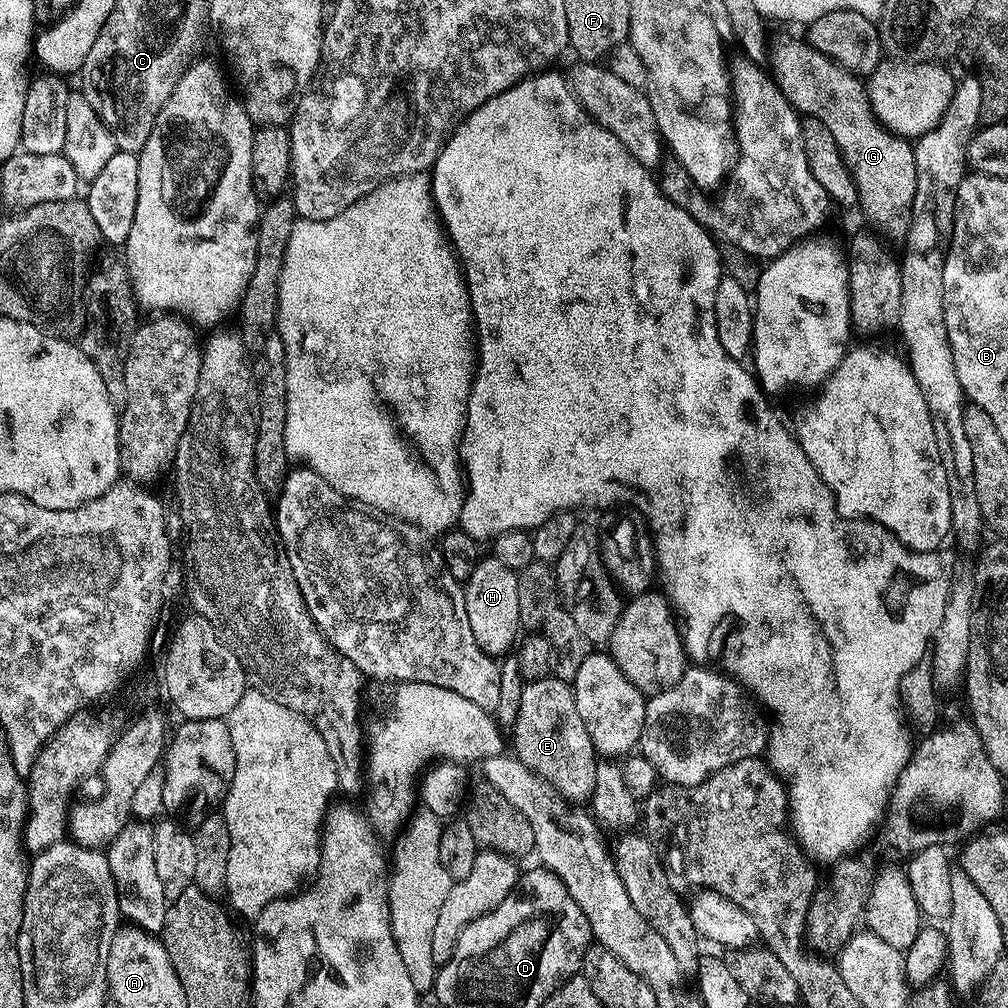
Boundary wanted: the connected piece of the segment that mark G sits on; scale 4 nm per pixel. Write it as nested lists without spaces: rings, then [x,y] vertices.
[[[786,42],[773,49],[773,75],[780,92],[797,113],[818,118],[833,135],[855,178],[858,204],[867,218],[876,220],[898,240],[903,239],[908,232],[913,190],[917,186],[915,147],[884,127],[872,108],[865,83],[853,71],[809,43],[801,44]]]

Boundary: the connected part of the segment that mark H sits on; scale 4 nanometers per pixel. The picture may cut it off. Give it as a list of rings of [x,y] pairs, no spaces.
[[[485,555],[474,566],[470,578],[463,585],[463,590],[466,598],[466,618],[470,618],[470,630],[474,630],[474,642],[482,646],[487,656],[503,657],[517,643],[522,632],[518,618],[517,569],[502,566],[502,562],[498,562],[496,556]]]

